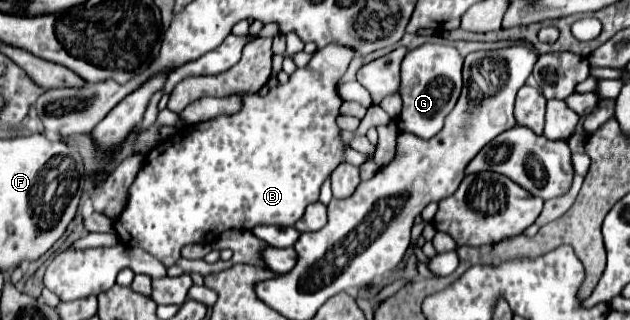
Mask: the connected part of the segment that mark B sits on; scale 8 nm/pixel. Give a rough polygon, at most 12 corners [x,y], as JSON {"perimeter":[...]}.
{"perimeter":[[325,46],[155,146],[115,222],[171,266],[293,226],[343,162]]}

